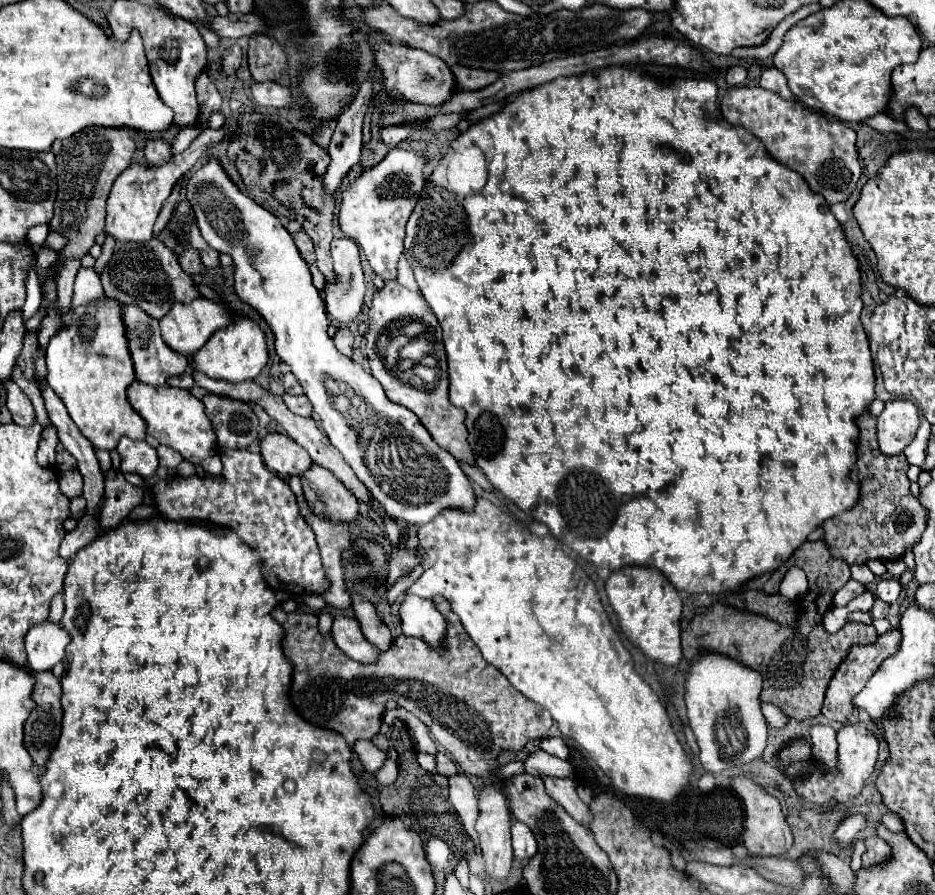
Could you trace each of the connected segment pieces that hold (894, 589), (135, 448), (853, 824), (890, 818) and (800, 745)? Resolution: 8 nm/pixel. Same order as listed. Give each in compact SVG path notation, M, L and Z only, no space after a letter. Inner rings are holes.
M889 578L889 580L879 580L877 584L877 590L875 590L875 596L887 604L895 602L901 594L901 584L895 580L895 578Z
M121 438L117 452L121 454L121 470L133 470L143 478L153 478L157 470L157 454L145 440Z
M855 814L855 816L849 816L841 822L841 826L837 828L835 832L835 840L841 848L847 848L851 842L855 842L859 838L859 832L863 830L865 826L865 818L861 814Z
M887 812L883 818L881 818L881 822L887 826L887 828L891 828L893 832L903 832L905 830L905 826L903 826L903 820L893 812Z
M793 740L787 748L783 748L779 752L779 760L783 764L783 772L793 764L793 762L799 762L799 760L807 760L811 758L811 746L805 742L805 740Z

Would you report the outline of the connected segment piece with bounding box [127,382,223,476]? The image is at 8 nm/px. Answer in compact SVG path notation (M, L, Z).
M133 382L127 390L129 404L141 418L147 422L147 434L159 440L173 450L177 450L187 462L193 466L203 466L209 476L221 476L223 464L219 458L219 446L215 430L205 414L205 406L199 398L195 398L189 390L171 388L171 386L149 386L141 382Z

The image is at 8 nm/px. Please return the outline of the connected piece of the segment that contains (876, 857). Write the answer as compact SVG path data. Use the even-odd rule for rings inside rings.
M875 834L865 840L865 846L867 846L867 850L863 852L865 866L873 866L873 864L879 864L889 858L889 844L885 840L877 838Z

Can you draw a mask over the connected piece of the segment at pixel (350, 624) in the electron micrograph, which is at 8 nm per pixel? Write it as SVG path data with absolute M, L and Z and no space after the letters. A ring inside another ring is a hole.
M337 616L335 622L333 622L333 628L331 628L331 634L333 634L333 640L335 644L353 660L357 662L365 662L365 664L373 664L377 662L381 650L377 646L373 646L363 630L361 630L361 624L357 622L357 618L351 618L351 616Z

